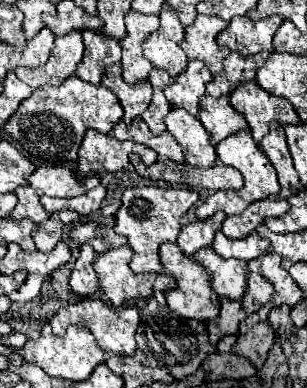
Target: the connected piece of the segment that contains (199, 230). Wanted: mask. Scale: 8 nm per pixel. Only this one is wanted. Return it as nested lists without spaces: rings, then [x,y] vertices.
[[[216,212],[208,220],[196,220],[196,222],[190,222],[186,226],[182,226],[182,232],[176,240],[178,248],[186,256],[192,256],[200,248],[210,248],[212,240],[214,240],[214,234],[222,228],[224,218],[226,218],[224,212]]]

